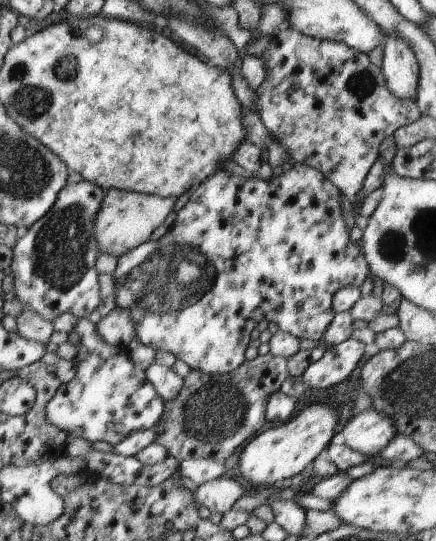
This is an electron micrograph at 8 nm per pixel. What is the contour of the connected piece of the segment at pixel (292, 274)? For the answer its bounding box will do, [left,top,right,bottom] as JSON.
[111,163,369,374]

